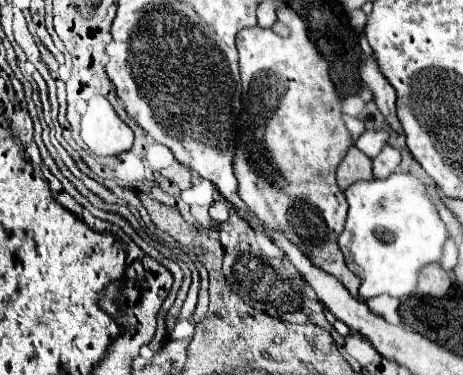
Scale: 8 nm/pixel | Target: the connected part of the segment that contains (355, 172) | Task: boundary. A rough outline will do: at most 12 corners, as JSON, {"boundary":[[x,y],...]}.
{"boundary":[[351,147],[337,167],[339,189],[373,179],[373,163]]}

